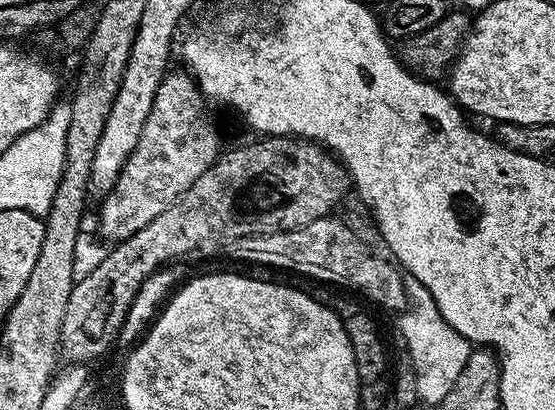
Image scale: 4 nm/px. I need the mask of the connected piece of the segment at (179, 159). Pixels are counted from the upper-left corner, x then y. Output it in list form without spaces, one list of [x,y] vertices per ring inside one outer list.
[[[166,72],[161,78],[155,91],[153,106],[147,115],[147,123],[143,123],[143,135],[139,135],[139,143],[135,143],[135,149],[131,151],[119,179],[115,179],[113,189],[100,198],[101,218],[97,225],[103,236],[110,237],[110,242],[116,243],[135,235],[135,231],[147,227],[147,223],[151,223],[155,215],[163,215],[163,211],[167,211],[171,203],[178,201],[187,187],[191,187],[191,183],[195,183],[195,179],[199,179],[199,175],[203,175],[203,171],[207,171],[207,167],[211,167],[222,152],[221,137],[205,114],[205,94],[188,72],[173,72]]]

